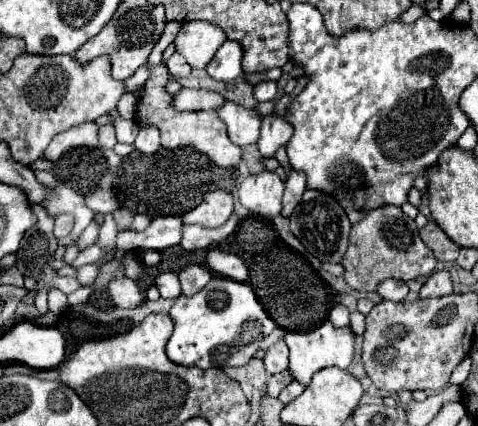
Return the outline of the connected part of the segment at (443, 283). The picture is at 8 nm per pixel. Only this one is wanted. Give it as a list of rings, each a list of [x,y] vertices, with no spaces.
[[[439,270],[439,272],[433,272],[427,282],[423,284],[419,296],[421,298],[429,298],[429,296],[447,296],[453,292],[453,282],[451,282],[451,276],[447,270]]]

